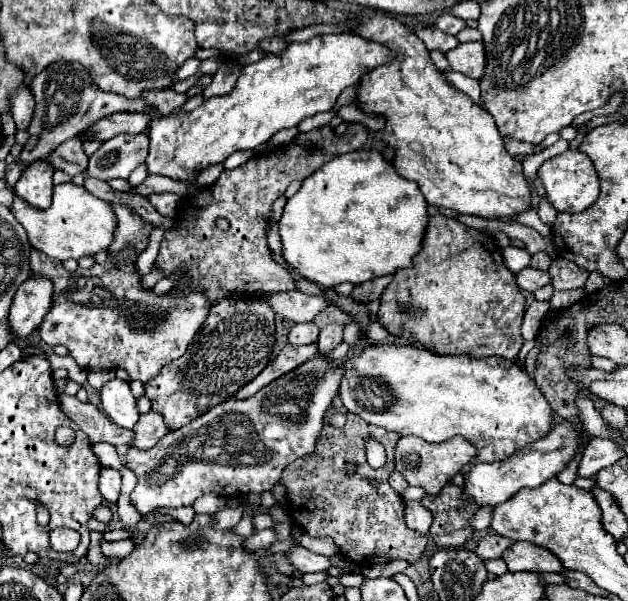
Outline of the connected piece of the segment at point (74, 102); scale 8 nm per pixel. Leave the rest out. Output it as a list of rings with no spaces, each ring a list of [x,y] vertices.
[[[54,62],[52,66],[46,66],[40,74],[36,74],[30,82],[30,90],[36,100],[36,110],[30,122],[30,140],[24,146],[18,160],[30,164],[46,154],[50,154],[56,146],[62,142],[78,136],[88,126],[98,122],[104,116],[110,116],[114,112],[136,112],[136,110],[150,110],[154,106],[146,104],[146,100],[126,100],[118,94],[108,94],[98,90],[94,86],[88,70],[80,66],[78,62]]]

